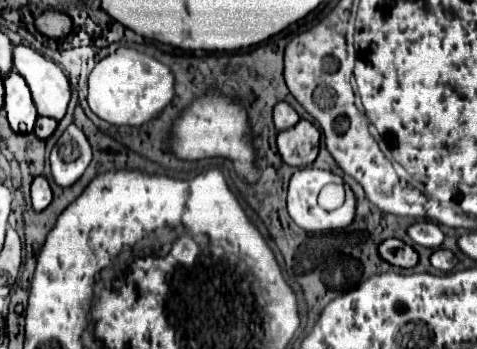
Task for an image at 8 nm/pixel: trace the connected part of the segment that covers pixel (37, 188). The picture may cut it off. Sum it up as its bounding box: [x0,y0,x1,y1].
[30,176,52,212]

